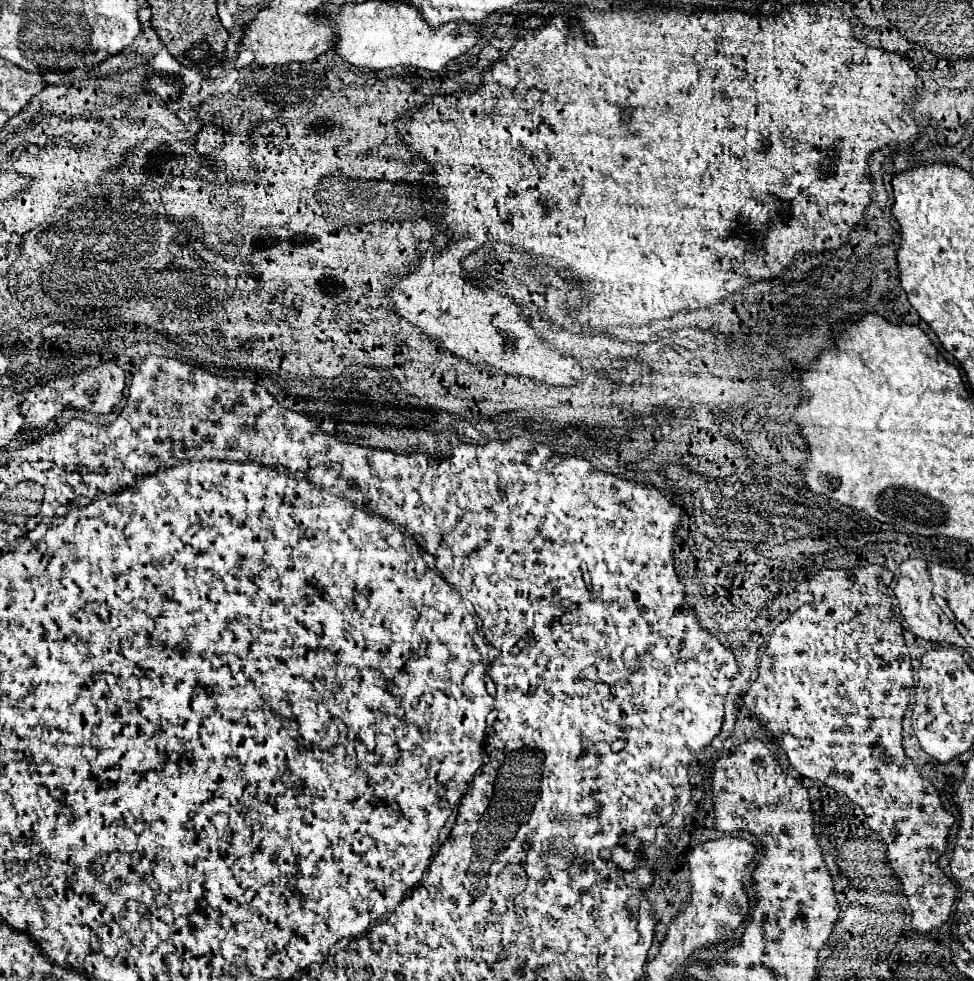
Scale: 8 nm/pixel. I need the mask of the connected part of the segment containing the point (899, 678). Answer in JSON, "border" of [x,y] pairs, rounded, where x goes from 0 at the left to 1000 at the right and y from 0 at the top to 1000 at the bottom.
{"border":[[[892,575],[892,577],[880,577],[878,581],[851,581],[845,579],[841,581],[833,591],[831,591],[831,602],[833,603],[833,614],[826,618],[820,618],[806,634],[800,636],[798,642],[802,642],[804,646],[808,646],[812,642],[812,646],[816,644],[816,650],[794,650],[794,656],[790,659],[794,665],[792,673],[794,675],[779,675],[777,677],[777,691],[773,693],[771,701],[763,707],[763,716],[765,720],[775,726],[775,730],[781,734],[781,738],[785,742],[790,742],[790,746],[794,744],[794,748],[802,748],[802,762],[806,765],[812,781],[826,793],[833,795],[841,795],[847,797],[849,801],[868,807],[868,811],[872,815],[876,815],[878,820],[882,820],[890,832],[890,840],[894,842],[894,846],[898,846],[907,856],[909,856],[909,869],[911,869],[911,879],[915,883],[915,891],[913,895],[905,895],[902,893],[902,901],[905,897],[917,897],[917,907],[923,907],[923,911],[927,911],[931,915],[931,926],[935,928],[935,946],[944,948],[944,950],[956,950],[966,946],[968,940],[974,938],[976,928],[978,928],[978,919],[983,913],[983,905],[980,901],[964,887],[962,883],[962,875],[968,871],[970,862],[972,862],[972,850],[974,844],[978,842],[980,834],[968,824],[964,807],[960,805],[960,801],[956,801],[952,795],[948,795],[944,791],[944,787],[939,785],[935,773],[927,767],[925,760],[925,734],[929,728],[929,722],[933,718],[933,703],[937,699],[937,689],[935,689],[935,669],[931,663],[931,656],[927,652],[927,638],[923,634],[923,628],[919,626],[917,618],[917,606],[913,603],[913,595],[917,593],[917,585],[900,575]]]}

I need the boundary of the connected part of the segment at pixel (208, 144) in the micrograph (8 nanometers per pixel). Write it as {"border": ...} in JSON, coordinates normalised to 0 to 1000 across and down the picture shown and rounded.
{"border":[[[210,126],[200,143],[200,151],[204,153],[204,157],[215,157],[219,155],[221,149],[229,147],[229,141],[231,141],[231,133],[227,128]]]}

